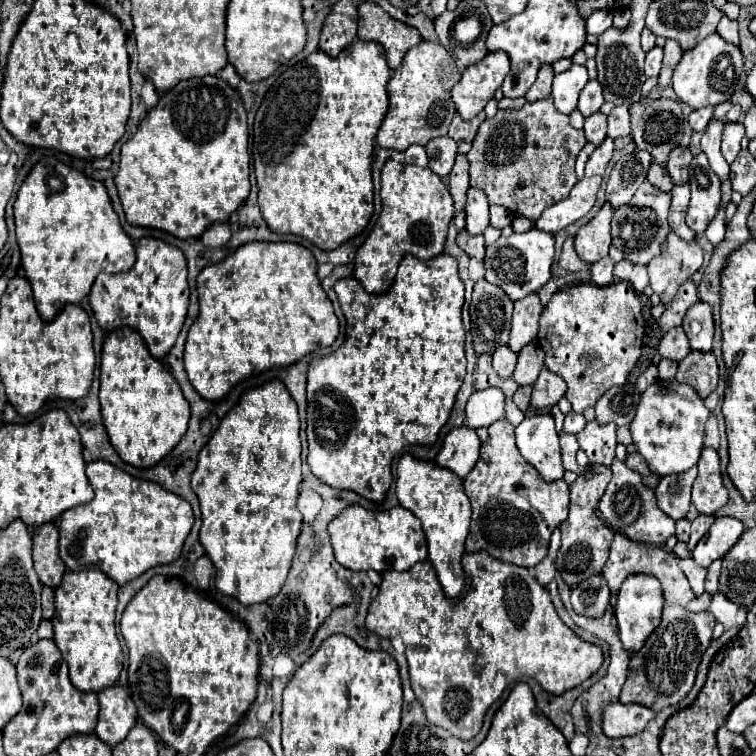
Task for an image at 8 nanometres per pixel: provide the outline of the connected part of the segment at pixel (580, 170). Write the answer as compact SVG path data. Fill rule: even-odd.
M586 144L586 146L582 148L582 152L578 154L578 158L576 158L576 176L578 176L578 180L584 178L584 164L586 164L586 160L590 158L590 154L594 152L594 148L596 148L596 146Z

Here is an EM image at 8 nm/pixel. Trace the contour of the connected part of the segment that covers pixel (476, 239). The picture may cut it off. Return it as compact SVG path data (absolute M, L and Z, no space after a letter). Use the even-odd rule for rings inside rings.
M462 230L456 238L458 246L470 256L470 258L476 258L476 260L484 260L484 238L482 236L470 236L466 230Z

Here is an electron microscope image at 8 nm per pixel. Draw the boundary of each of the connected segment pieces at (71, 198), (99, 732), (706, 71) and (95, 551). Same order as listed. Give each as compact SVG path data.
M36 164L26 180L22 182L16 202L14 202L14 220L16 220L16 236L22 254L22 268L30 278L34 290L34 302L40 316L48 322L60 314L64 304L78 304L84 296L88 296L90 286L104 262L114 264L116 272L128 270L136 262L136 252L130 236L122 230L118 214L112 208L112 202L106 194L102 182L62 164Z
M114 684L98 692L100 716L96 726L96 736L108 746L116 746L126 738L130 728L136 724L136 706L128 692Z
M718 32L710 34L698 46L686 50L674 68L672 88L676 96L688 104L690 108L704 108L704 106L718 106L732 98L736 84L744 74L744 54L740 46L726 42Z
M104 460L88 462L86 476L90 480L90 486L94 488L94 498L88 504L70 508L68 512L64 512L60 516L60 522L58 522L60 558L64 560L64 564L70 570L86 570L80 566L96 566L96 570L102 570L114 582L124 584L124 582L130 582L132 578L140 576L144 570L158 566L158 564L174 562L180 556L184 540L194 524L192 508L184 498L164 490L156 482L138 480L138 478L130 476L128 472L124 472Z

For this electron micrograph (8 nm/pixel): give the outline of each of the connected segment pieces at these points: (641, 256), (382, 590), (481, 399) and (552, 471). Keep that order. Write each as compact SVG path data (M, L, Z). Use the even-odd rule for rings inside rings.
M644 182L636 190L632 202L628 204L628 212L626 212L626 206L622 206L620 210L614 212L614 216L612 216L612 244L624 252L626 260L646 266L652 258L662 254L664 240L670 232L668 210L670 210L670 194L656 190L652 184Z
M486 552L464 554L462 566L468 586L466 594L458 600L446 598L428 560L418 562L408 572L386 570L382 574L382 584L378 586L378 596L370 602L366 628L388 640L396 636L402 638L410 666L412 690L422 704L428 722L450 730L460 740L470 740L480 732L486 710L502 696L508 684L514 684L522 676L530 676L550 694L568 692L600 668L602 648L584 642L560 620L548 590L542 588L526 568L504 564Z
M488 388L478 390L470 396L466 404L466 426L480 428L490 426L492 422L504 418L504 394L502 390Z
M534 414L524 418L516 428L516 446L520 454L544 476L544 480L558 480L564 474L560 462L558 432L552 414Z

